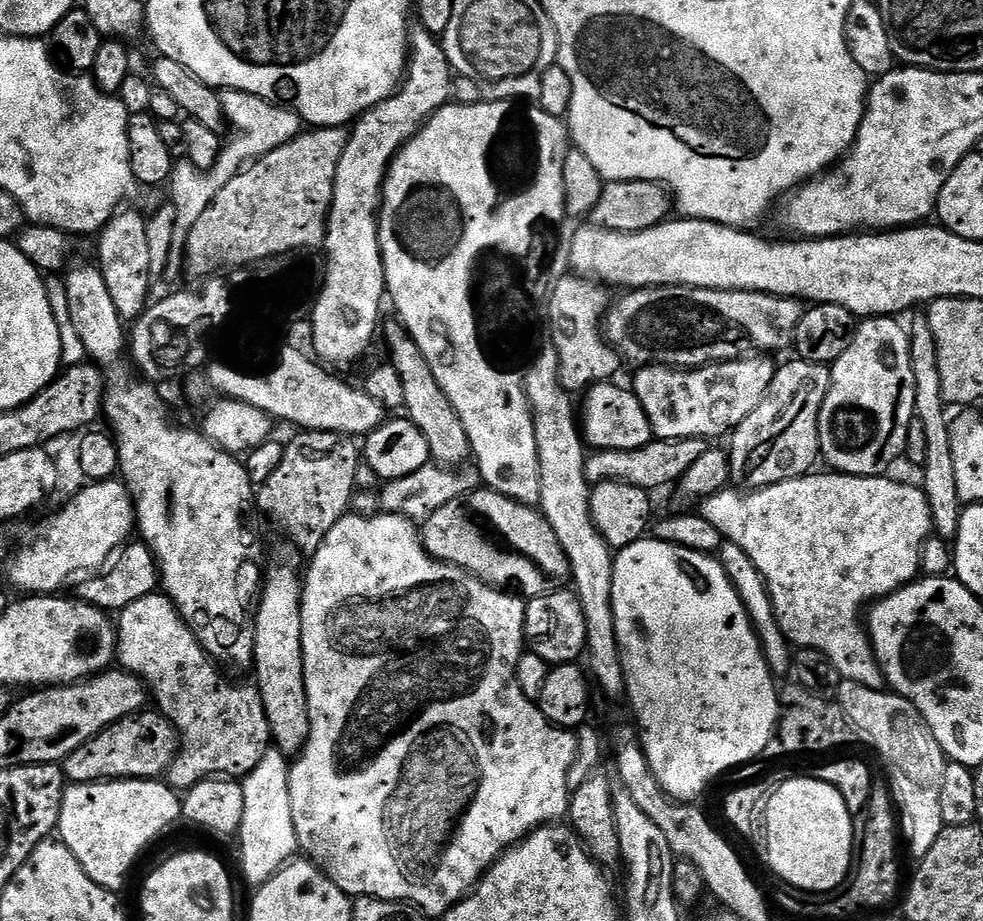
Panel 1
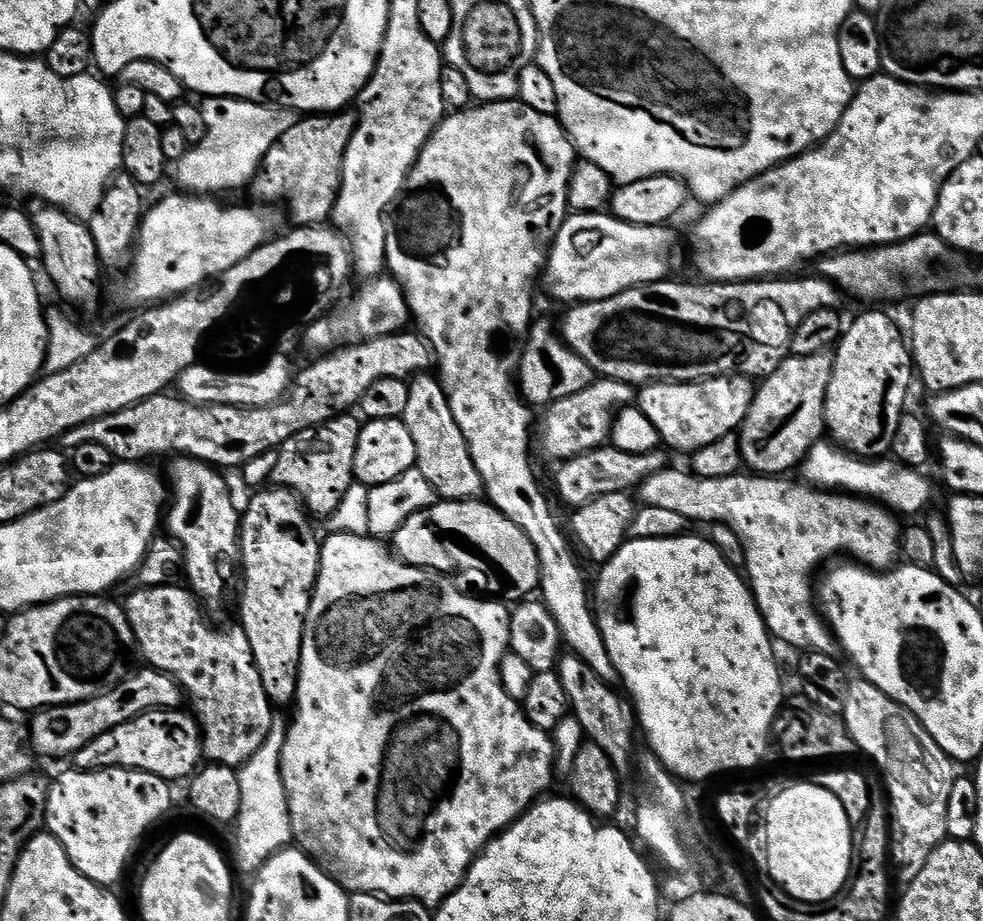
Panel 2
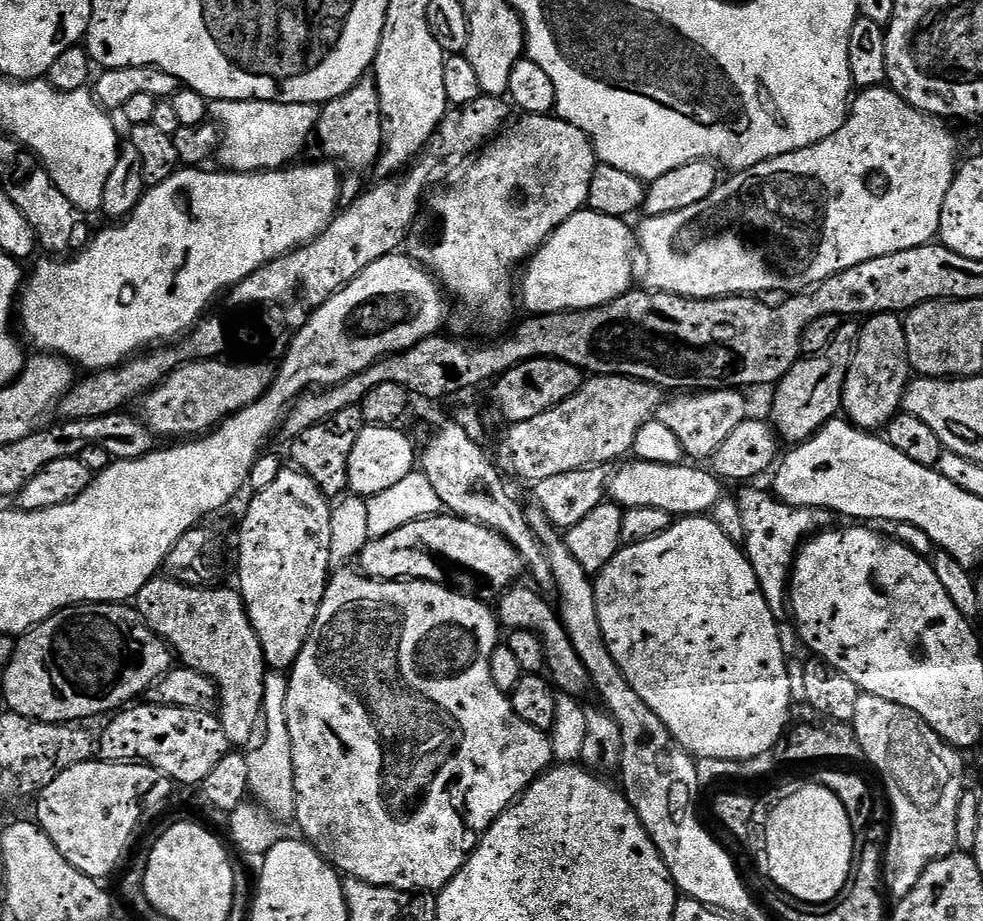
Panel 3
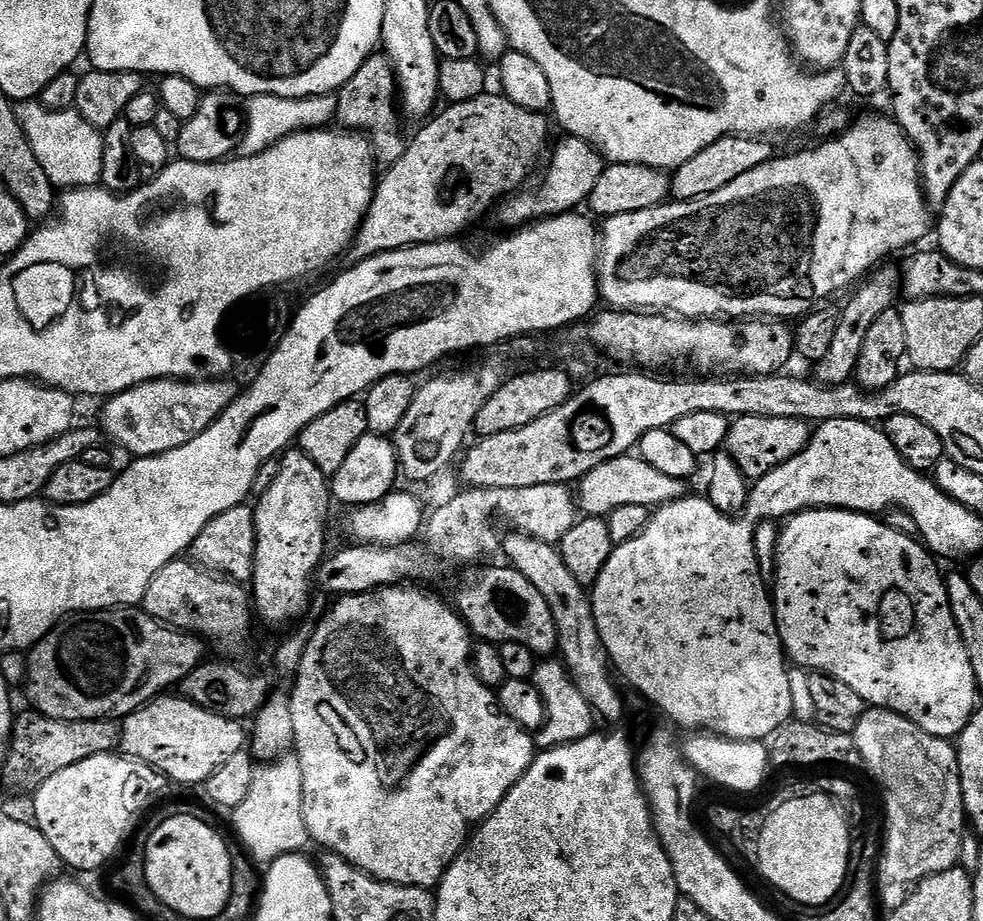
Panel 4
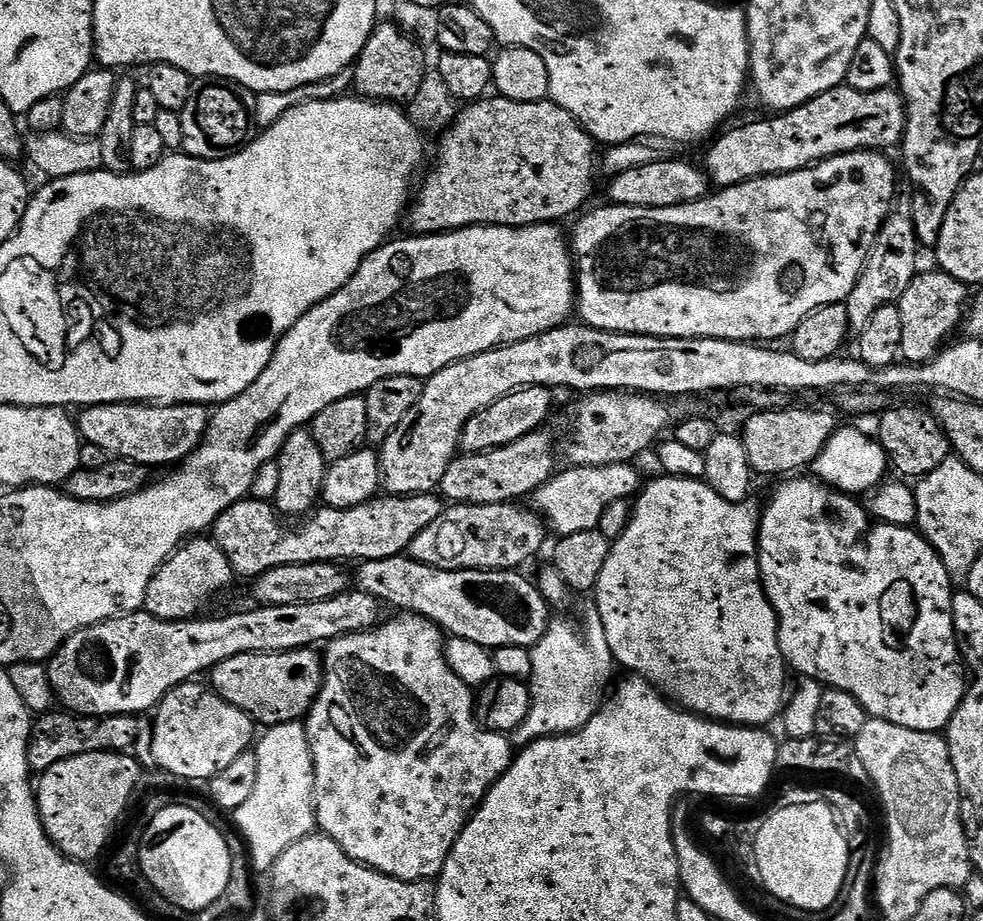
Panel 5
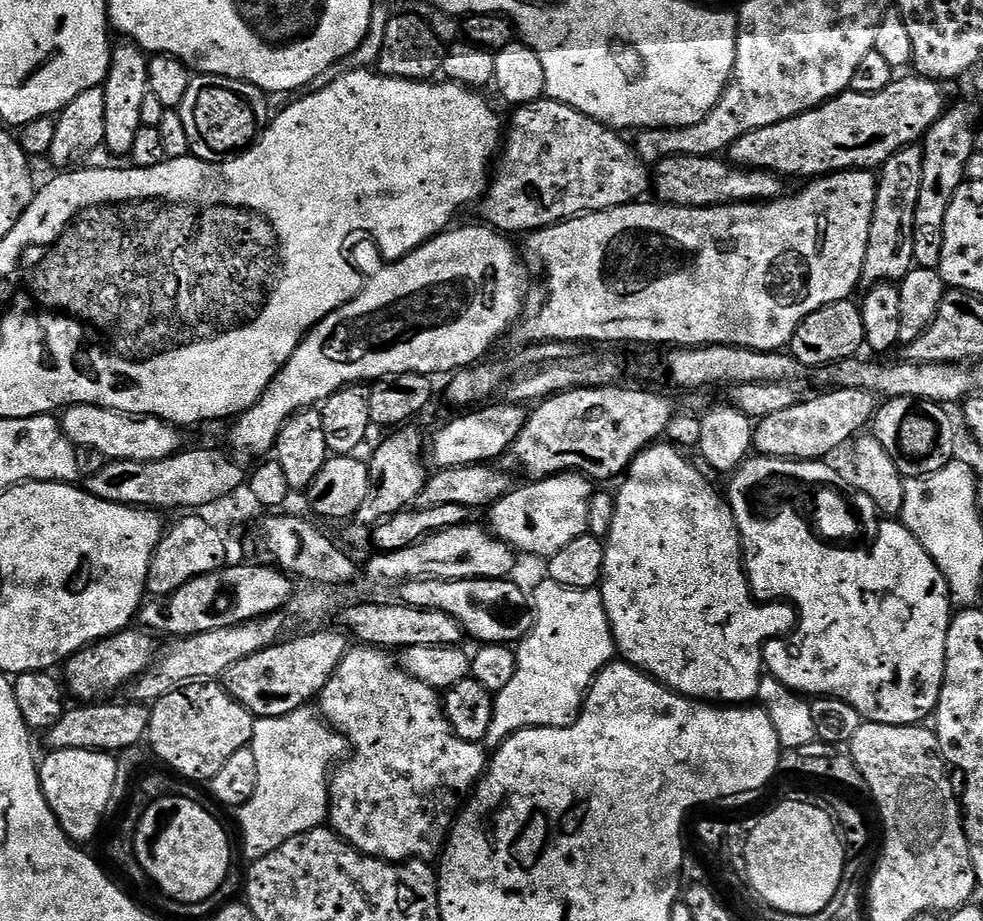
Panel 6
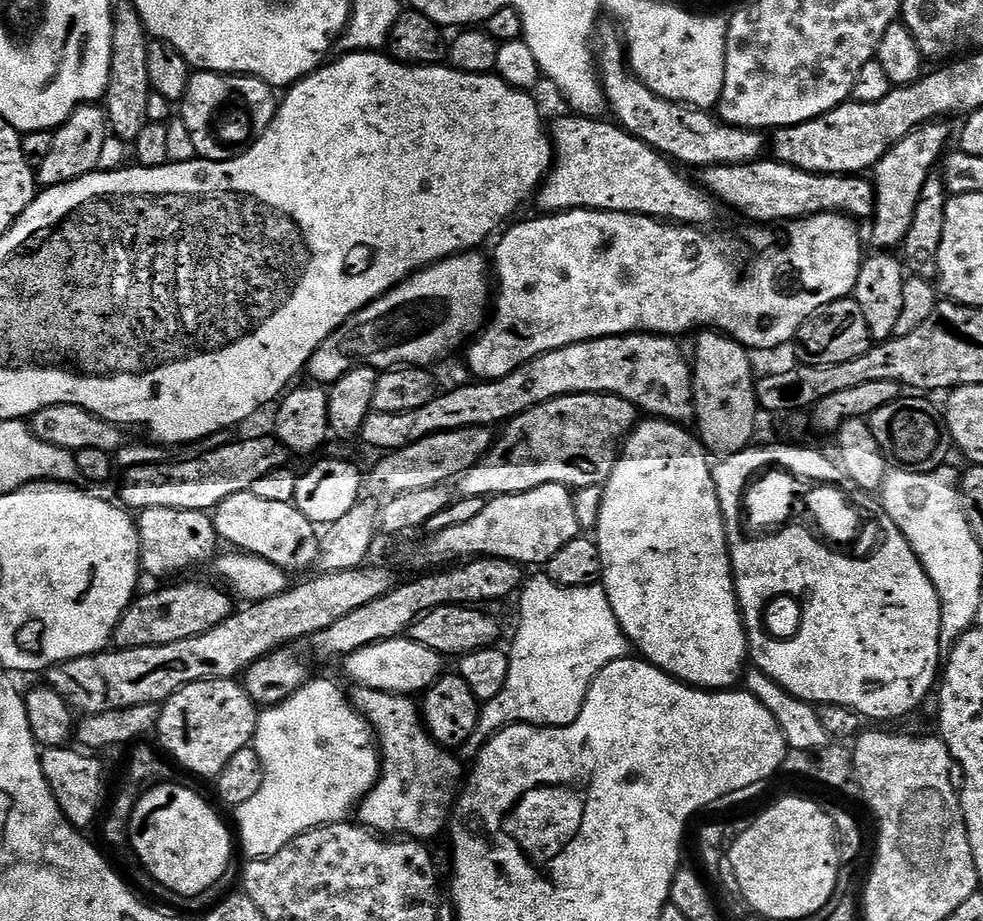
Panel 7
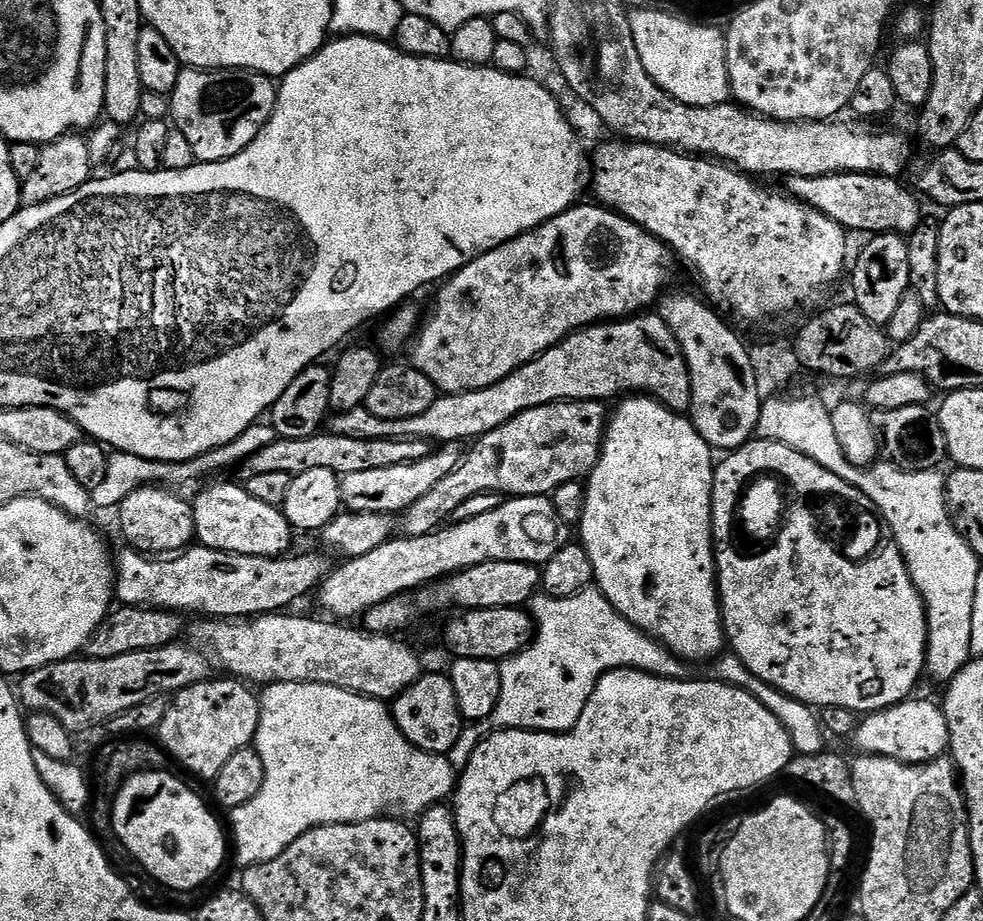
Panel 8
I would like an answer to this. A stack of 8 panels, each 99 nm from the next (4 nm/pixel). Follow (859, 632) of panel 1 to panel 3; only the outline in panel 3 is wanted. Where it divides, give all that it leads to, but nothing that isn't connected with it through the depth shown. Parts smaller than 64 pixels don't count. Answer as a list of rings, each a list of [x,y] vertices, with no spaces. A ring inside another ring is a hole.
[[[637,458],[632,462],[633,464],[621,463],[621,468],[611,473],[608,482],[607,495],[611,503],[618,504],[625,510],[654,506],[654,510],[666,510],[673,518],[683,518],[711,513],[712,507],[720,501],[721,481],[711,471],[704,469],[703,472],[700,469],[703,467],[693,466],[688,462],[659,464]],[[756,486],[745,487],[748,489],[738,496],[744,527],[742,547],[748,553],[749,562],[754,566],[758,586],[770,610],[780,614],[786,608],[786,593],[792,575],[792,561],[796,553],[800,551],[800,546],[805,540],[815,536],[817,532],[825,531],[833,523],[831,520],[834,520],[834,516],[824,508],[783,504],[771,491],[759,492],[752,487]]]

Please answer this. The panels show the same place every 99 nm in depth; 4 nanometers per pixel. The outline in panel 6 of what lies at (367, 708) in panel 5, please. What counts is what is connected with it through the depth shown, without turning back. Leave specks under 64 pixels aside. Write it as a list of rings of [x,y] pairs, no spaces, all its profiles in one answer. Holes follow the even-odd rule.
[[[349,647],[348,653],[344,655],[338,666],[338,670],[334,670],[330,682],[326,682],[323,692],[320,693],[318,708],[323,719],[346,738],[347,747],[350,749],[350,755],[335,769],[330,780],[328,820],[332,831],[337,832],[349,844],[353,844],[359,852],[364,852],[367,856],[376,856],[379,860],[389,860],[391,864],[403,865],[409,860],[432,862],[432,859],[434,859],[433,861],[435,861],[443,853],[448,834],[452,831],[453,823],[465,803],[466,797],[480,783],[480,777],[484,775],[487,769],[490,756],[485,745],[483,743],[471,744],[462,738],[458,738],[458,734],[452,732],[450,722],[444,713],[441,693],[428,686],[426,682],[418,682],[418,678],[414,678],[409,672],[405,672],[400,667],[397,657],[391,651],[383,648]]]

